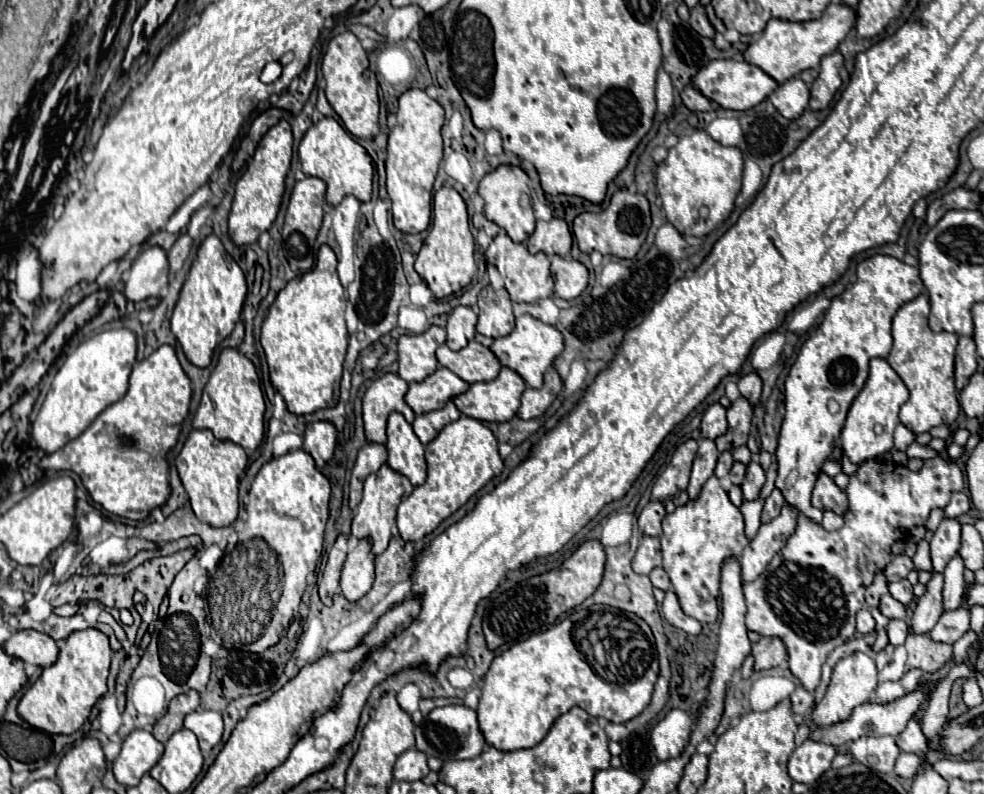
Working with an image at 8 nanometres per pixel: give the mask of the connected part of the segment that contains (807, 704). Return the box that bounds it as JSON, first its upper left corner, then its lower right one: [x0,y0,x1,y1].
[791,686,815,716]

